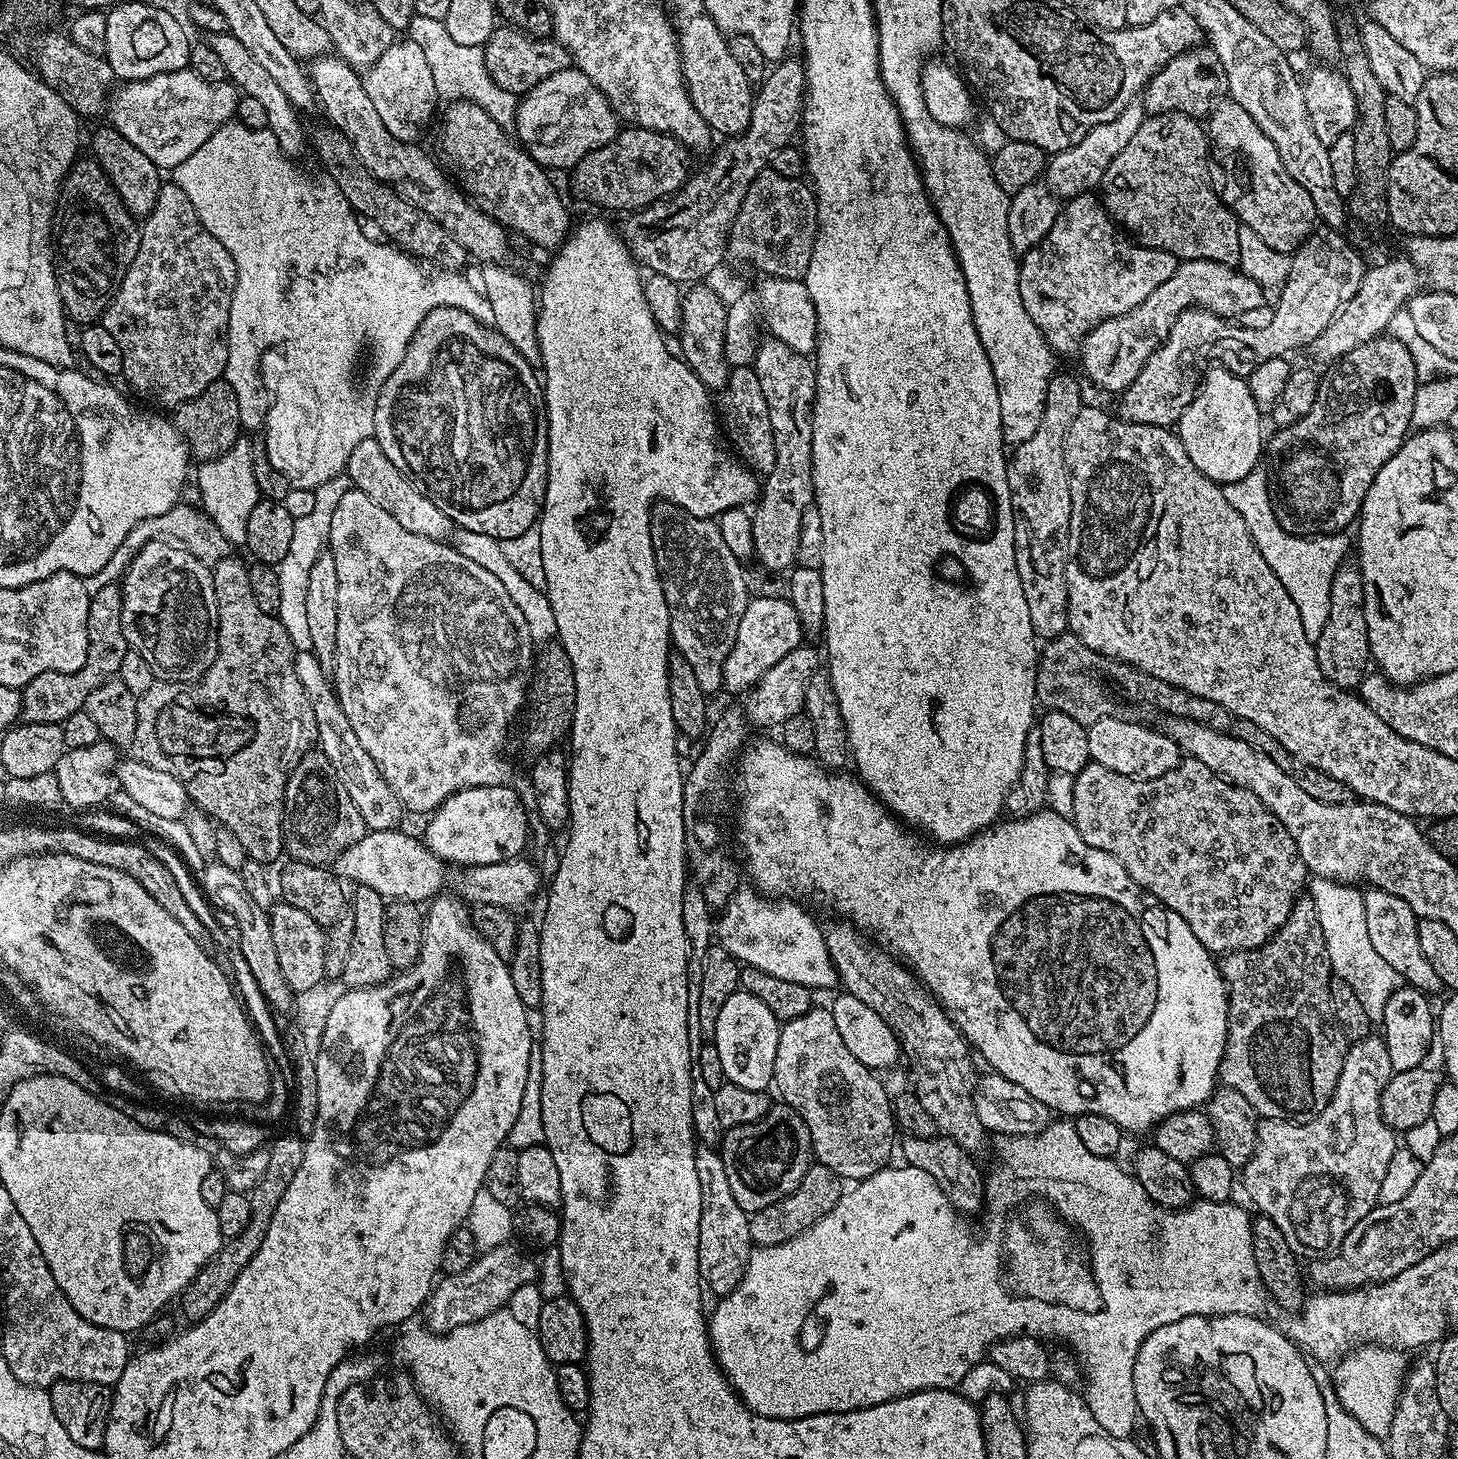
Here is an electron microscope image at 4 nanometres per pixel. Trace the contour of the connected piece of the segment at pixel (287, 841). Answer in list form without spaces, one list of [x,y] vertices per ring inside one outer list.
[[[308,751],[292,769],[285,788],[283,851],[298,862],[328,866],[336,861],[344,850],[353,846],[354,842],[361,840],[365,831],[362,814],[355,808],[354,802],[350,802],[350,794],[346,794],[344,787],[340,785],[340,780],[332,771],[324,751]]]

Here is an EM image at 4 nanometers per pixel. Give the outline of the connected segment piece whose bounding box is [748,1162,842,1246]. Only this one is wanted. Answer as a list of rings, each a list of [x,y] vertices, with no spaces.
[[[818,1162],[809,1163],[802,1182],[785,1200],[779,1200],[762,1210],[751,1213],[748,1225],[753,1241],[760,1246],[781,1244],[802,1234],[807,1228],[814,1226],[814,1222],[818,1222],[818,1218],[830,1214],[830,1210],[834,1210],[834,1206],[840,1201],[841,1195],[842,1181],[840,1177]]]

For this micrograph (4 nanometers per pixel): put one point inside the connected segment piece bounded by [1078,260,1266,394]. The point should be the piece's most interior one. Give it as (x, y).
(1114, 353)

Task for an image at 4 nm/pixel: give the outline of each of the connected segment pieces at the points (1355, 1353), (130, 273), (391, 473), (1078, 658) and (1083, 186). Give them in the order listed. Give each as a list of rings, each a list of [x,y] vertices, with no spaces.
[[[1365,1344],[1353,1348],[1331,1369],[1338,1401],[1365,1427],[1370,1435],[1379,1438],[1388,1435],[1397,1400],[1400,1397],[1401,1385],[1410,1367],[1410,1360],[1404,1356],[1407,1355],[1395,1348],[1382,1348],[1379,1344]]]
[[[174,182],[161,183],[157,201],[154,202],[154,208],[142,220],[138,254],[134,254],[134,262],[130,262],[120,287],[113,294],[112,301],[108,304],[108,308],[102,317],[104,328],[110,330],[110,335],[114,337],[114,342],[118,342],[118,346],[122,350],[123,379],[128,379],[129,386],[142,399],[149,400],[152,403],[149,405],[155,406],[160,410],[168,410],[164,408],[175,410],[188,400],[198,398],[198,394],[202,394],[202,390],[206,390],[206,386],[210,386],[214,381],[223,377],[227,368],[228,323],[230,322],[230,306],[232,305],[232,295],[235,289],[236,263],[226,250],[226,246],[222,246],[222,242],[218,242],[218,238],[214,238],[214,234],[210,234],[210,230],[206,230],[206,226],[202,226],[202,222],[194,210],[194,202],[190,202],[190,198],[186,198],[186,190],[182,190],[182,186],[178,186]]]
[[[374,438],[363,440],[358,442],[358,446],[354,446],[348,459],[346,475],[354,485],[355,491],[374,498],[374,502],[378,502],[378,506],[382,506],[386,514],[390,514],[402,526],[406,526],[406,530],[428,536],[432,540],[449,539],[450,531],[454,526],[452,519],[442,514],[438,506],[434,506],[432,499],[409,479],[401,465],[390,462],[390,458],[386,458],[386,450],[382,450],[382,446]]]
[[[1071,630],[1047,641],[1036,665],[1036,675],[1039,677],[1036,699],[1039,707],[1049,712],[1070,714],[1074,722],[1085,726],[1098,722],[1100,716],[1109,715],[1108,692],[1096,674],[1100,664],[1101,656],[1083,644]]]
[[[1133,102],[1126,110],[1122,110],[1122,114],[1118,114],[1118,118],[1114,118],[1114,122],[1102,122],[1102,126],[1094,126],[1094,130],[1090,130],[1090,134],[1086,134],[1082,142],[1070,146],[1064,152],[1055,153],[1046,164],[1048,187],[1060,198],[1083,196],[1099,189],[1110,162],[1114,162],[1114,158],[1118,158],[1118,154],[1126,150],[1130,138],[1138,134],[1138,126],[1142,126],[1145,118],[1143,107]]]

